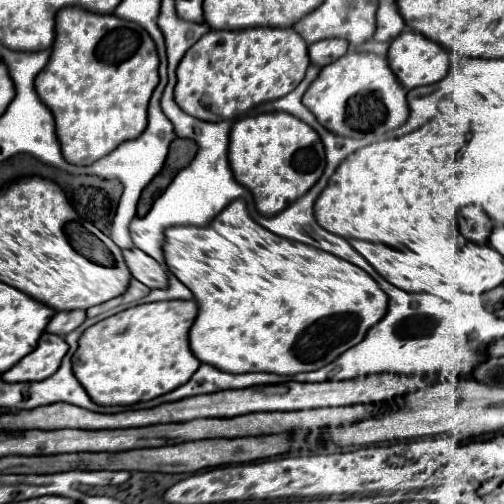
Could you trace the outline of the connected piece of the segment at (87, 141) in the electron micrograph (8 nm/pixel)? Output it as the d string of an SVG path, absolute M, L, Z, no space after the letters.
M67 6L63 10L57 12L57 24L55 24L55 42L53 42L53 52L51 52L51 58L47 62L47 66L37 74L35 78L35 90L39 94L39 98L51 108L53 116L55 116L55 124L57 124L57 136L59 136L59 142L61 142L61 152L65 156L67 162L71 164L79 164L79 166L87 166L87 164L93 164L95 160L103 158L105 154L113 152L121 142L125 140L131 140L131 138L137 138L145 126L147 126L147 104L149 104L149 98L155 90L155 86L159 84L159 74L157 74L157 68L159 68L159 56L157 56L157 48L155 48L155 42L149 38L149 34L137 26L135 22L127 22L123 18L117 18L115 14L95 14L95 12L89 12L85 8L79 8L79 6Z

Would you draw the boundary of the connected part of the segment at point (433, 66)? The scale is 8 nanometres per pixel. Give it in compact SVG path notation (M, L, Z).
M415 30L401 32L391 42L387 52L389 66L391 58L393 72L407 90L439 82L449 70L449 52Z

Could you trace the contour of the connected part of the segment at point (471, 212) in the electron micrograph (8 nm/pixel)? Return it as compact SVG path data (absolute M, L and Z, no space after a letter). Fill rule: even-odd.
M465 206L459 212L459 232L475 244L487 244L493 220L479 206Z

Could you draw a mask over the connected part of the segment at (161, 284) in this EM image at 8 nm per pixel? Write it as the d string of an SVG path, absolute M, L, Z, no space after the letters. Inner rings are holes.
M137 248L125 250L123 258L125 258L133 278L143 282L145 286L149 286L149 288L165 288L167 286L165 270L153 258L149 258L149 254L145 254L143 250L137 250Z

